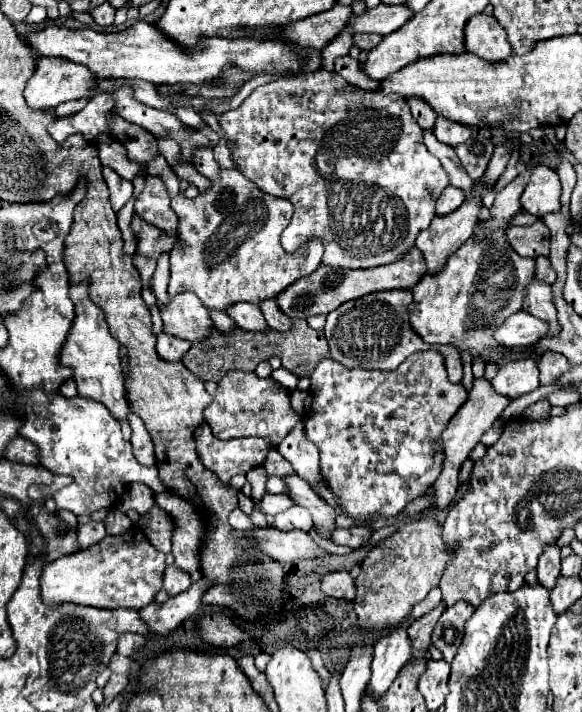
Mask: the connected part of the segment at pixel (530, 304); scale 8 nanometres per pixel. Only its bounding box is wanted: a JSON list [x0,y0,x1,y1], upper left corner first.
[524,277,560,335]

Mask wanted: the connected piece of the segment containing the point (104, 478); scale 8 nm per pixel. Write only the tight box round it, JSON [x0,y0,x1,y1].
[14,389,166,515]

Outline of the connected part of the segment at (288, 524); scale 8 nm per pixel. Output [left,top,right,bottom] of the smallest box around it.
[274,505,314,531]

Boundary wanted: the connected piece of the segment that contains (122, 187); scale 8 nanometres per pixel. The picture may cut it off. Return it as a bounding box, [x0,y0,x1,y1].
[104,167,132,213]

